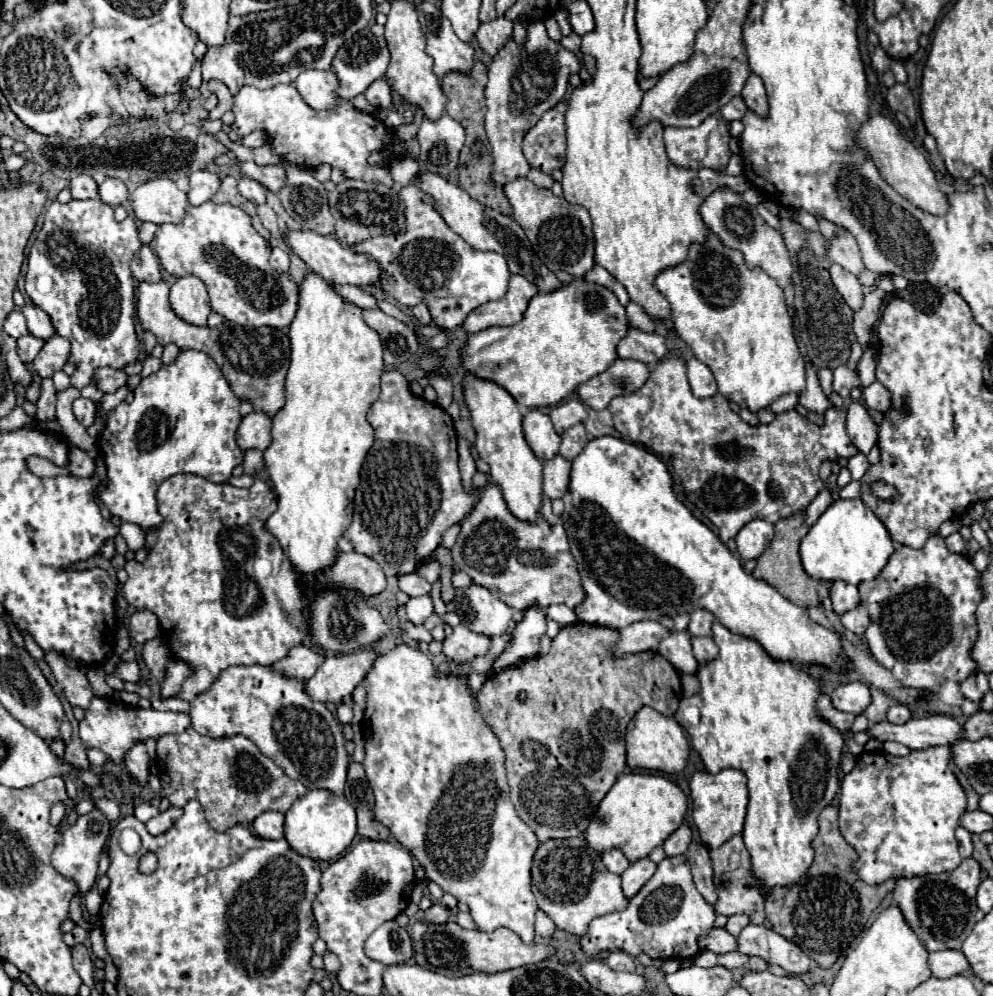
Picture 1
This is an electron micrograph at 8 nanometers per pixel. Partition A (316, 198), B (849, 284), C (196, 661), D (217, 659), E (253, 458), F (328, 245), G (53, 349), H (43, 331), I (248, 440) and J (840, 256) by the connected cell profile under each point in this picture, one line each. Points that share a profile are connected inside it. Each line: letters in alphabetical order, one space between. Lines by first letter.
A
B
C D
E
F
G
H
I
J

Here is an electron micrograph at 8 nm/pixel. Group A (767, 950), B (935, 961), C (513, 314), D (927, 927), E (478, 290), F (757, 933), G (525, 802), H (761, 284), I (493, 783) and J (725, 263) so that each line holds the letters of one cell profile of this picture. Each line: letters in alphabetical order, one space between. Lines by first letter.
A F
B
C
D
E
G
H J
I

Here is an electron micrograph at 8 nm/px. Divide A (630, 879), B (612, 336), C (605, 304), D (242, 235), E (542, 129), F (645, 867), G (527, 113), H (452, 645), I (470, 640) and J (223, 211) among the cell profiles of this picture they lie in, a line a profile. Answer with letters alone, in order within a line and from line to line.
A F
B C
D J
E
G
H I

